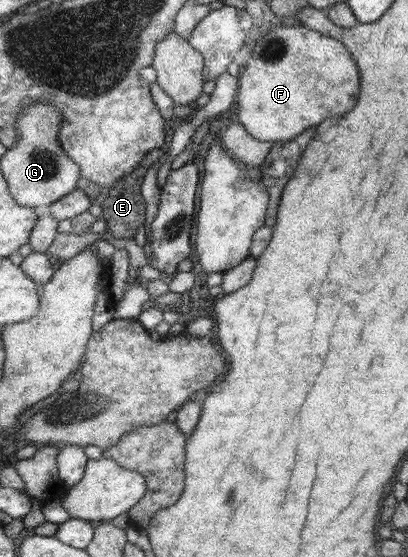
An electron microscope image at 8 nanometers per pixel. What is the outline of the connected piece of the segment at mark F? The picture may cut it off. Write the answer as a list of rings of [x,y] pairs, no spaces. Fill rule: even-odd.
[[[303,25],[273,27],[256,42],[246,63],[245,69],[238,76],[238,122],[258,141],[291,141],[307,128],[331,116],[343,116],[355,106],[359,96],[359,82],[362,77],[359,76],[358,64],[353,60],[353,55],[347,52],[341,40],[322,35]]]

